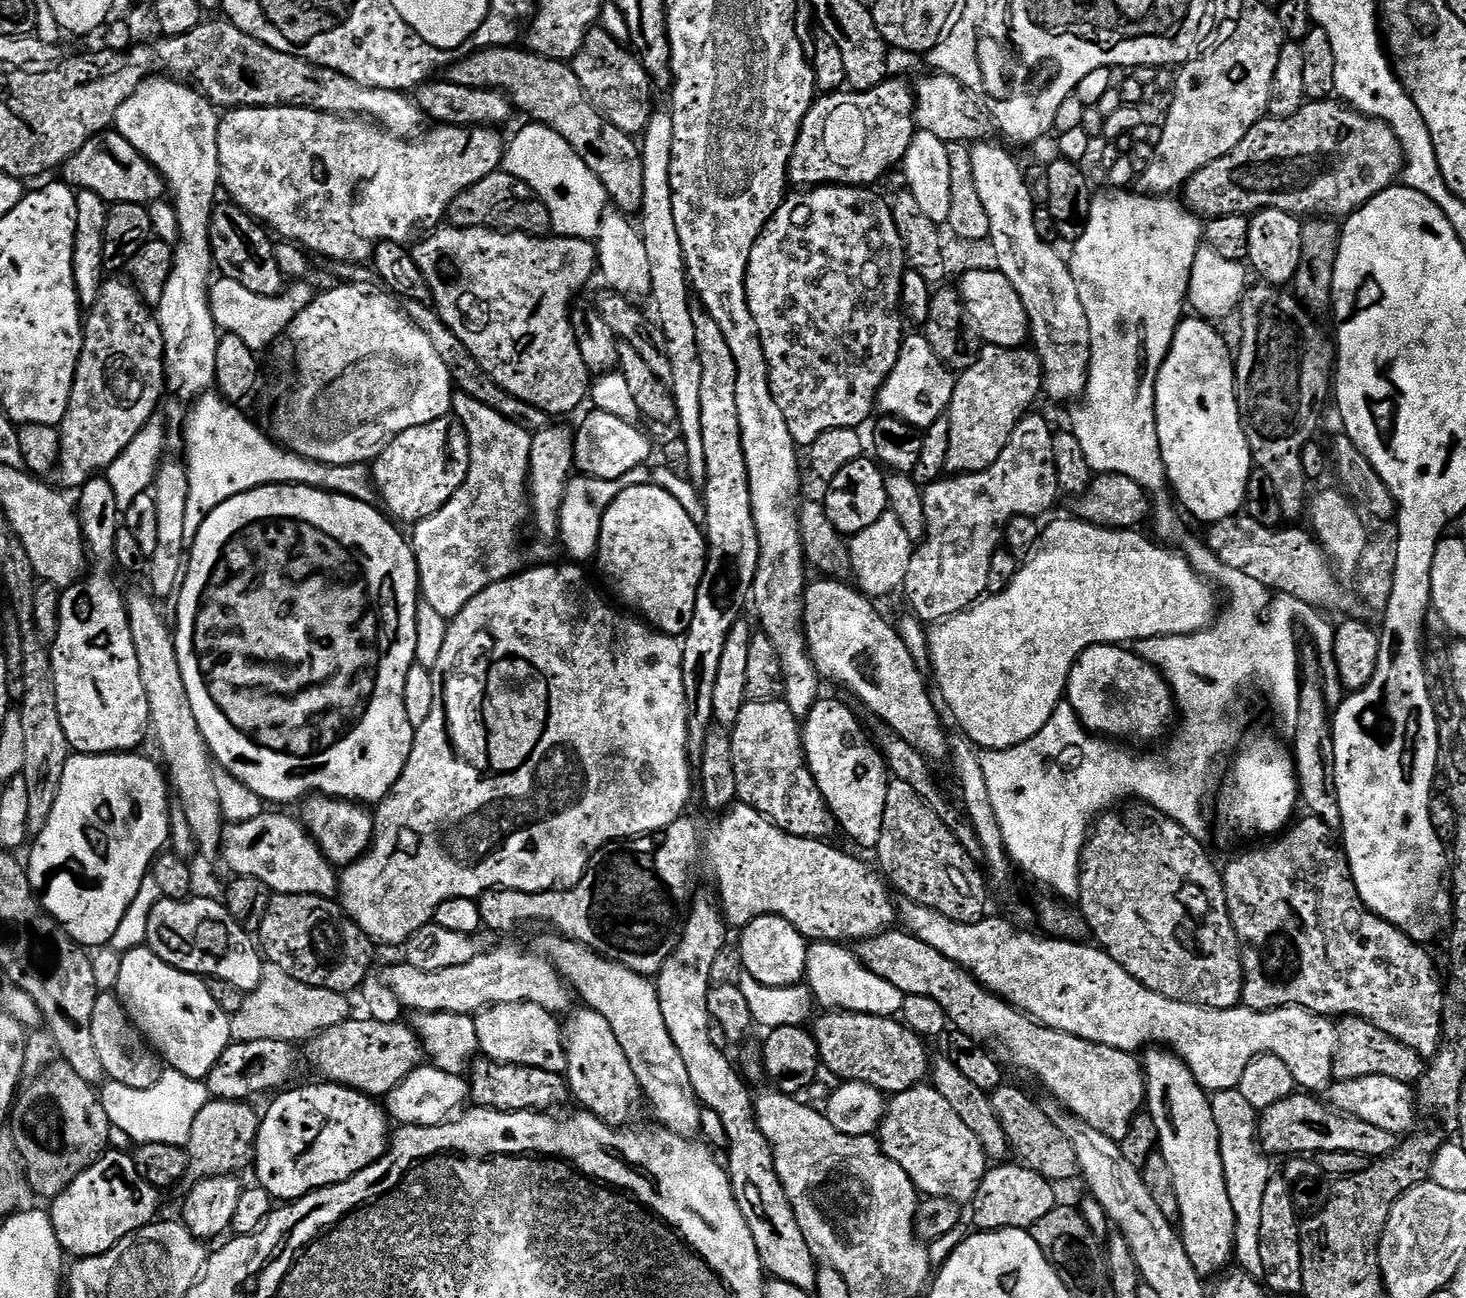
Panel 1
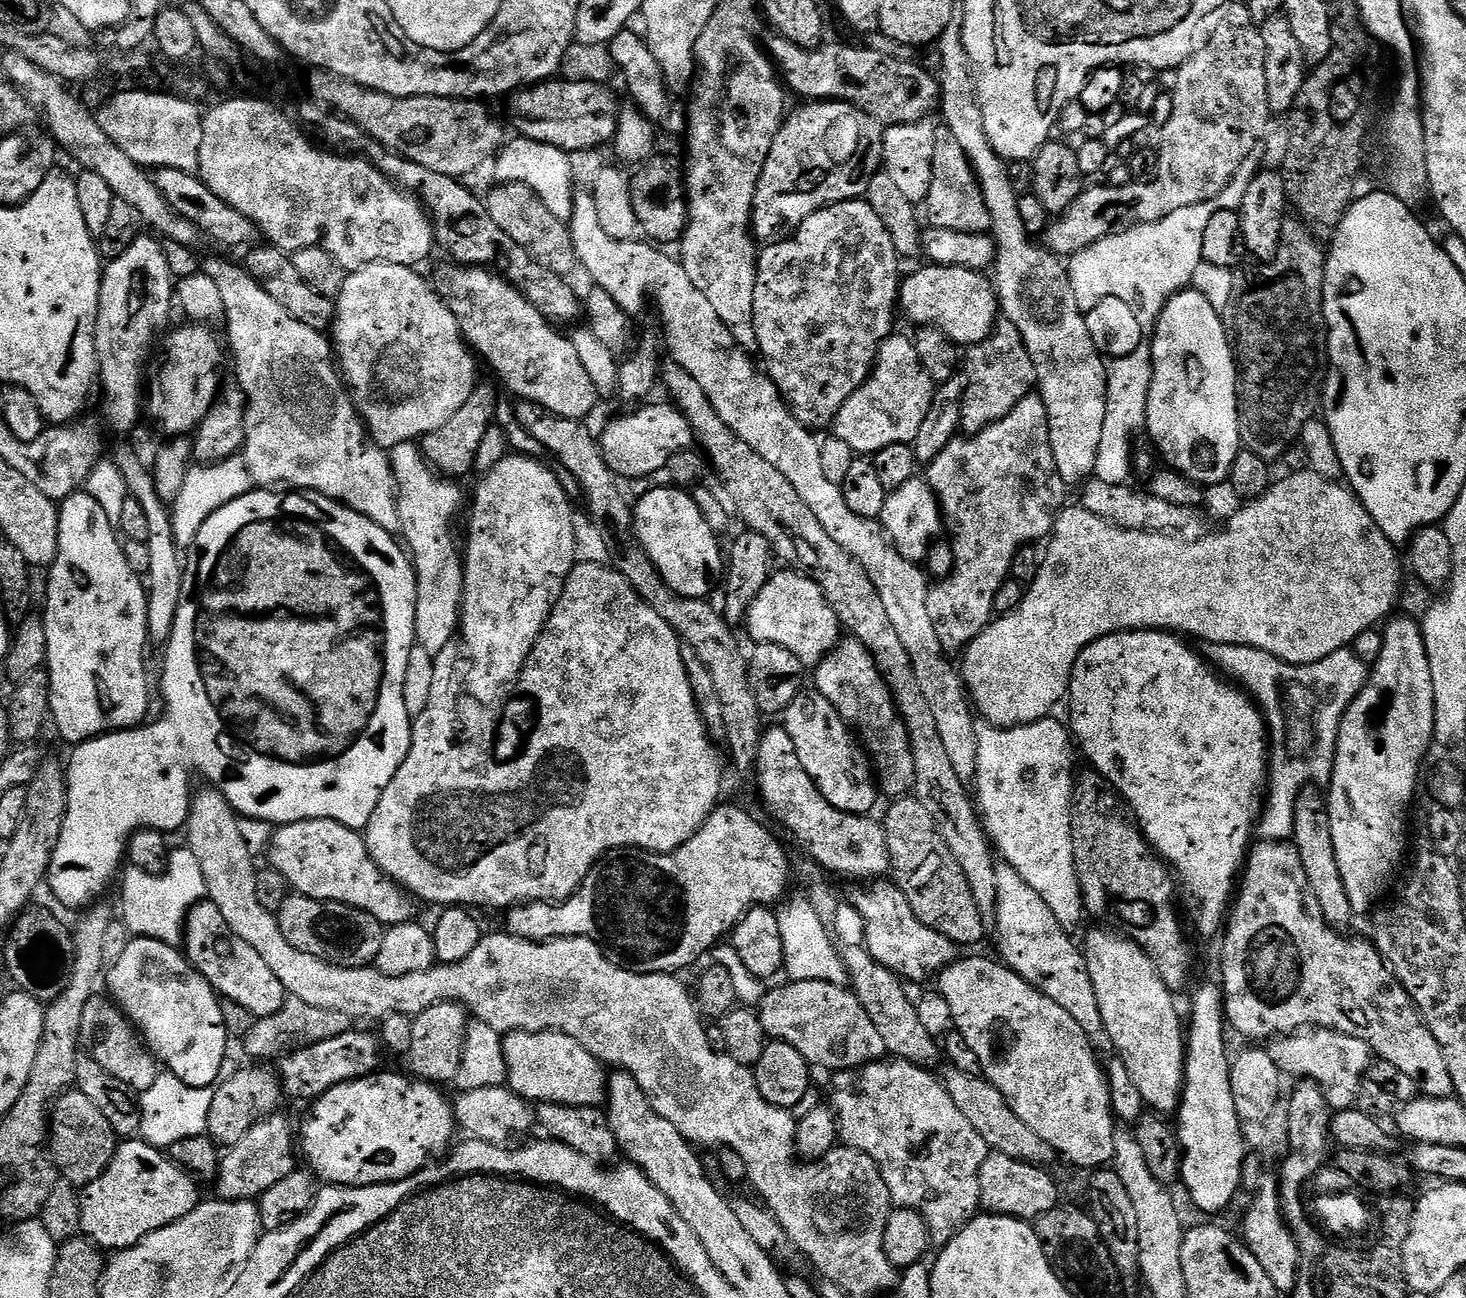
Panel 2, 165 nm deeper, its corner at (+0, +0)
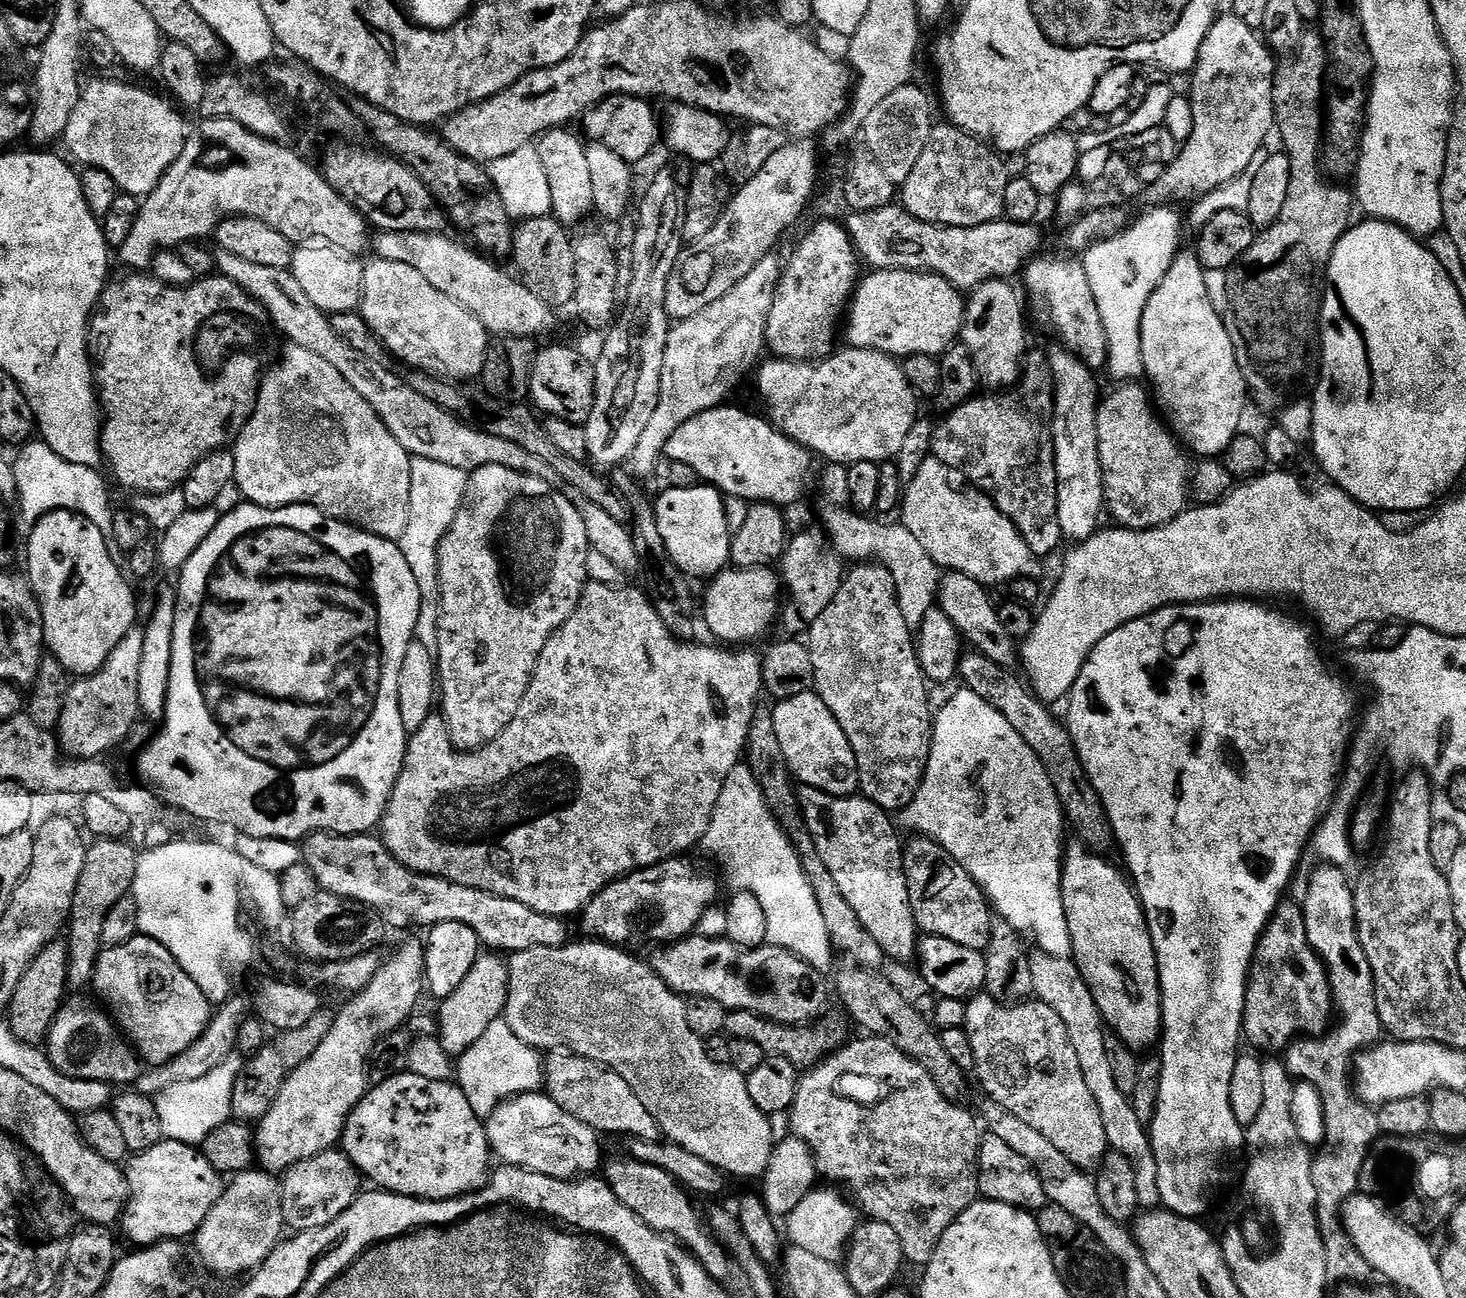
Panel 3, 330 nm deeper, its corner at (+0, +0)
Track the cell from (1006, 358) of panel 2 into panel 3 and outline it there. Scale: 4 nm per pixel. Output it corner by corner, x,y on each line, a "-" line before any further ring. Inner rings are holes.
1011,279
988,280
985,284
978,285
967,297
964,309
962,343
972,351
979,383
989,384
992,387
989,389
992,390
1015,388
1024,374
1026,357
1030,352
1028,324
1024,321
1026,296
1012,283

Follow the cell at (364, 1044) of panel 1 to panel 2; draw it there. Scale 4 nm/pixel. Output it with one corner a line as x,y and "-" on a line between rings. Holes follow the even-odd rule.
442,1002
441,1004
430,1006
426,1010
422,1010
422,1014
418,1014
412,1021
412,1044
406,1049
409,1068
407,1068
407,1071
411,1073
413,1077
430,1084
437,1086
445,1086
444,1084
451,1085
458,1074
458,1066
462,1066
464,1036
468,1033
469,1023
470,1016
463,1004

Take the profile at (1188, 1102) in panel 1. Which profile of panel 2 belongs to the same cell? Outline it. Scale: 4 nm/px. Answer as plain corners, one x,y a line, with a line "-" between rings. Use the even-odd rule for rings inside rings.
1096,928
1082,940
1084,961
1098,998
1098,1010
1102,1010
1103,1035
1116,1047
1115,1055
1130,1070
1130,1078
1138,1086
1145,1105
1157,1114
1175,1113
1180,1107
1180,1095
1184,1092
1184,1058
1186,1055
1186,1028
1180,1024
1180,1012
1176,1009
1173,989
1162,982
1154,962
1134,941
1116,930

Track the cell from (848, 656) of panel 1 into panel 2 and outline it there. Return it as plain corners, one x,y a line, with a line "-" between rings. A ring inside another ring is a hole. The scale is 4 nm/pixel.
795,570
783,571
773,571
772,575
768,577
766,586
762,586
762,594
758,594
758,598
754,598
746,621
748,636
756,644
777,644
790,650
790,654
794,654
794,658
798,658
804,663
805,669
812,670
836,649
836,645
842,639
842,625
840,619
834,614
830,602
826,602
822,590
809,576

